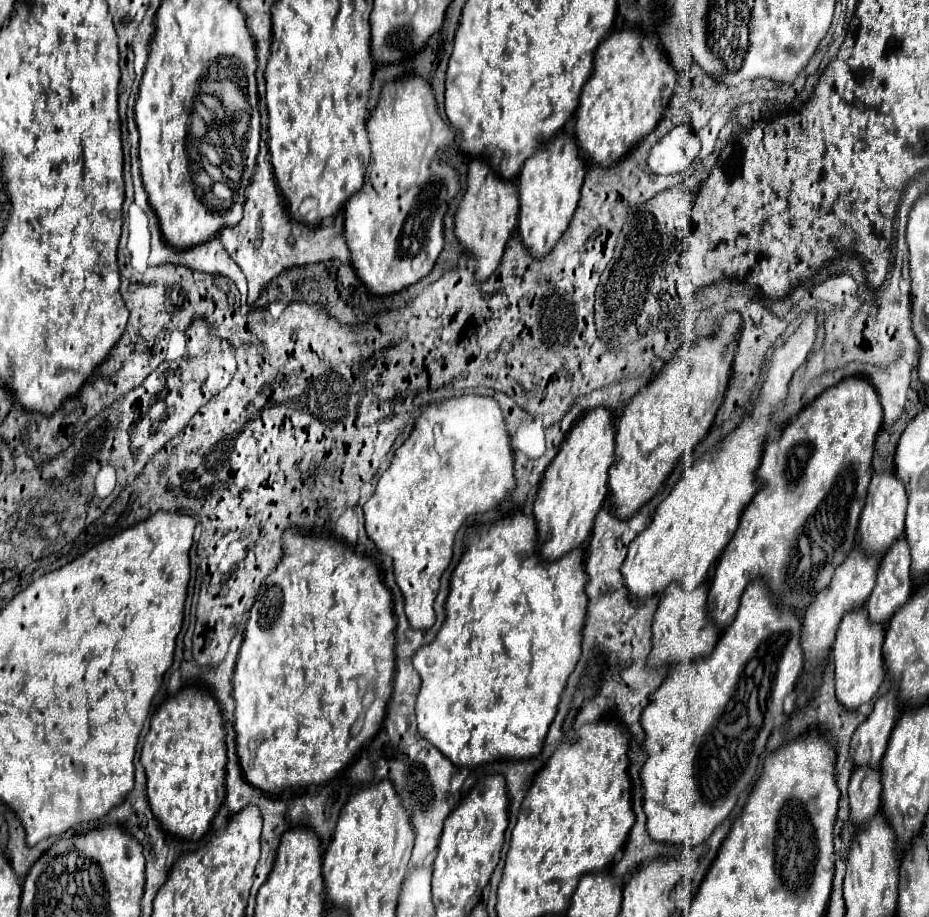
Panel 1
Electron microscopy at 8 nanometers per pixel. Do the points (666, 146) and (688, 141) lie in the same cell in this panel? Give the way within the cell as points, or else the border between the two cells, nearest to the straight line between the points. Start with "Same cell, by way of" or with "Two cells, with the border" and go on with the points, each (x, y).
Same cell, by way of (677, 141)

